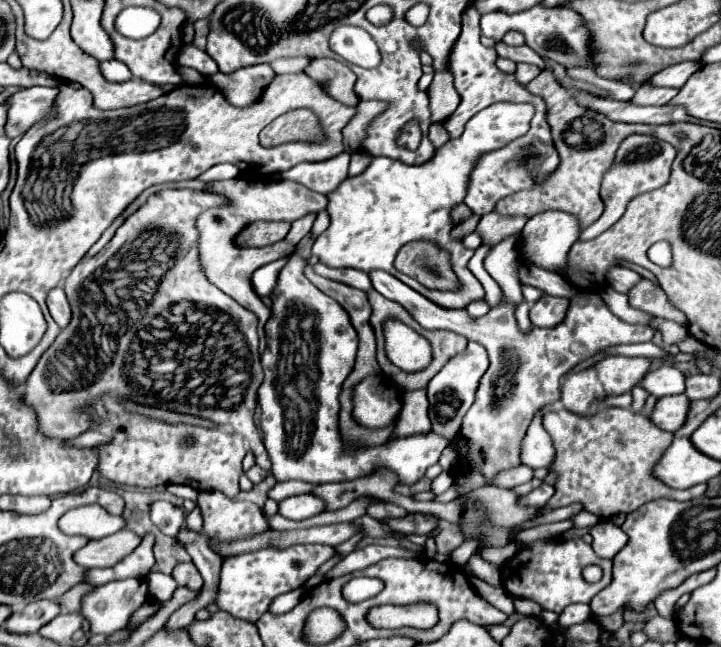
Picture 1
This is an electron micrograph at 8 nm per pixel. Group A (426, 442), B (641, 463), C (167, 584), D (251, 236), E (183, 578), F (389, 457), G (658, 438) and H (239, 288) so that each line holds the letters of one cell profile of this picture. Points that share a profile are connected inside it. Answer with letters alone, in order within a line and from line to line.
A F
B G
C
D
E
H

